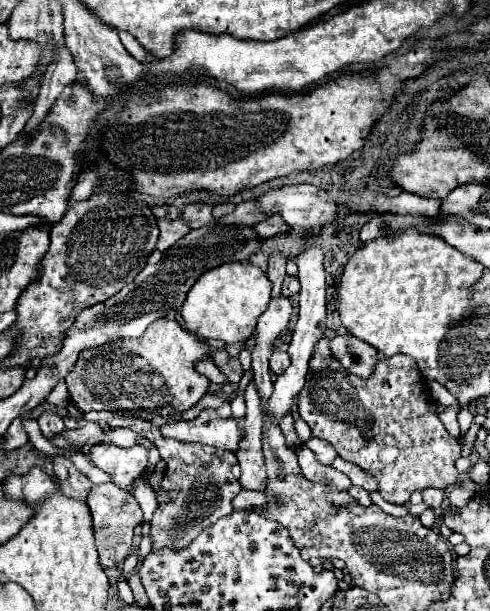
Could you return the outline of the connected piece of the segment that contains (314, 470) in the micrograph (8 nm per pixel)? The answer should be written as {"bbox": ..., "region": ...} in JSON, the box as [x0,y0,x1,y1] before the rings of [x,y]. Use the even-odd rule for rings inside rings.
{"bbox":[297,446,351,490],"region":[[[301,446],[301,448],[297,450],[297,458],[299,458],[301,472],[303,472],[303,476],[305,476],[309,482],[333,486],[335,490],[347,490],[347,488],[351,486],[351,482],[349,482],[349,478],[347,478],[345,474],[339,474],[335,468],[321,464],[321,462],[317,460],[315,452],[311,452],[307,446]]]}

